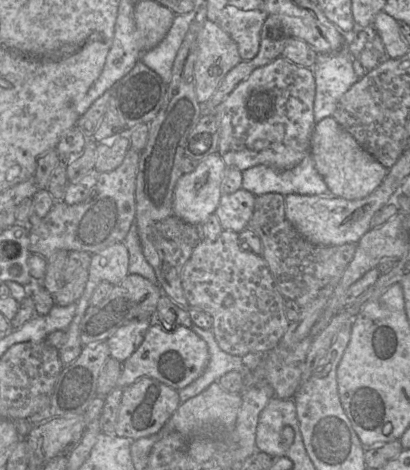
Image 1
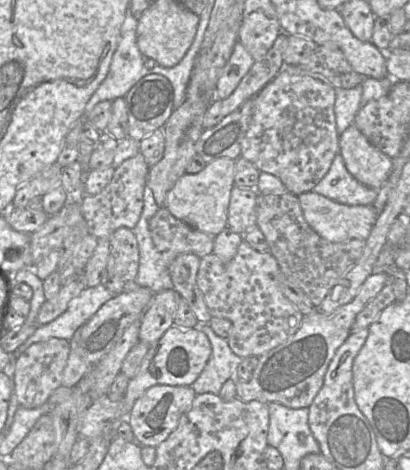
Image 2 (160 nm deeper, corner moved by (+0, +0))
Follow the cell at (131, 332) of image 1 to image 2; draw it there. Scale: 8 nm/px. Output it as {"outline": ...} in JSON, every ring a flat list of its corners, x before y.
{"outline":[[174,290,156,293,140,318,139,340,148,344,155,343,174,325,177,299,180,295]]}

